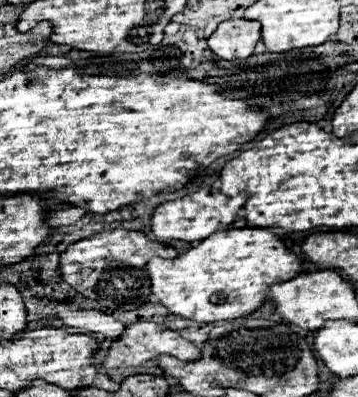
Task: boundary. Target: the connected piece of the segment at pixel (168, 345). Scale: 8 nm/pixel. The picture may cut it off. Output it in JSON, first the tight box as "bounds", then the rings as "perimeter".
{"bounds":[103,321,187,367],"perimeter":[[[137,321],[111,345],[103,367],[141,367],[159,355],[173,355],[181,359],[179,355],[181,349],[185,349],[185,343],[187,339],[183,339],[179,331],[171,331],[165,325],[151,321]]]}

